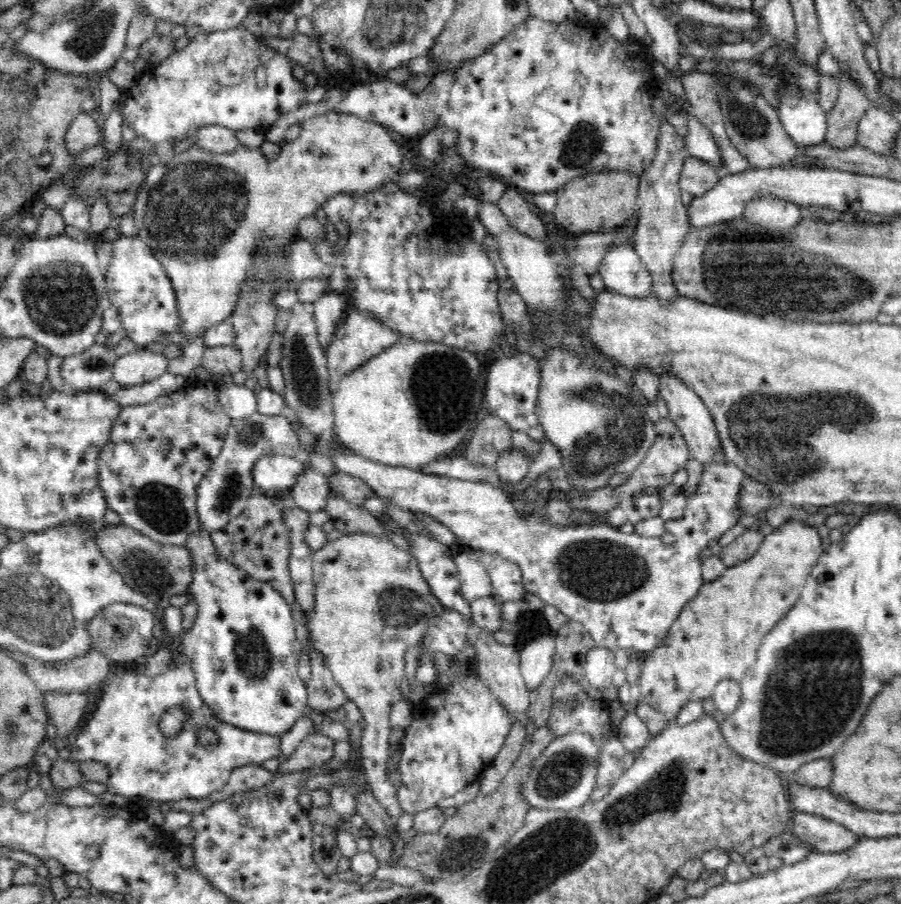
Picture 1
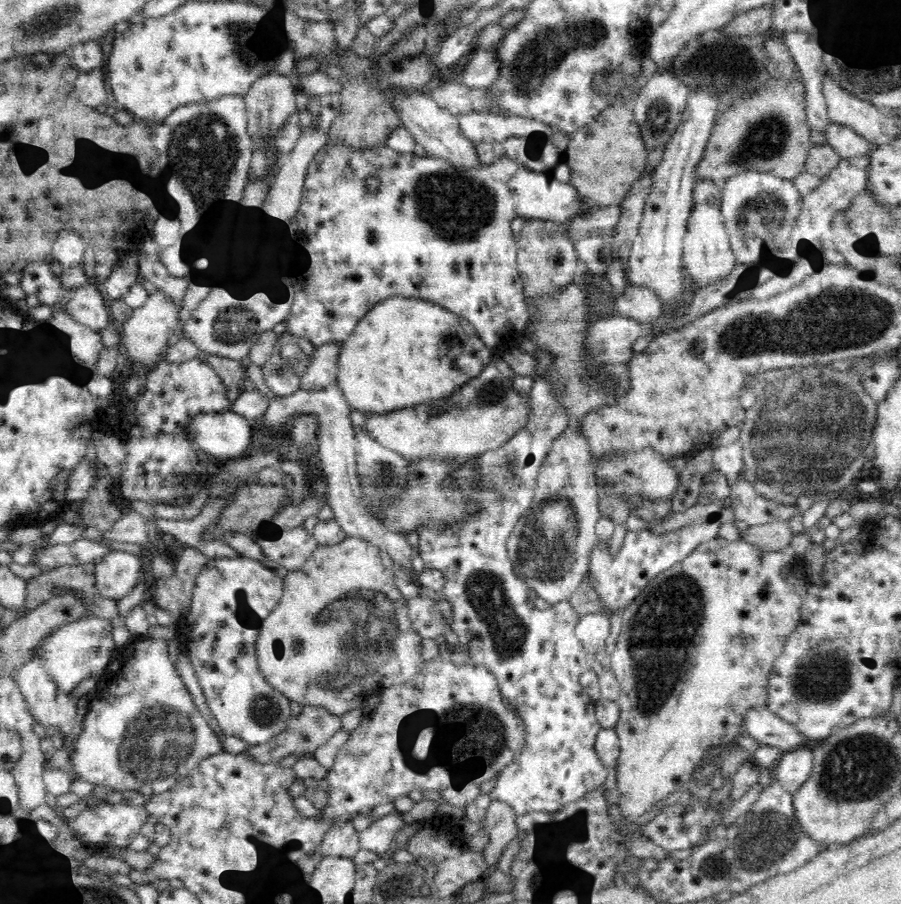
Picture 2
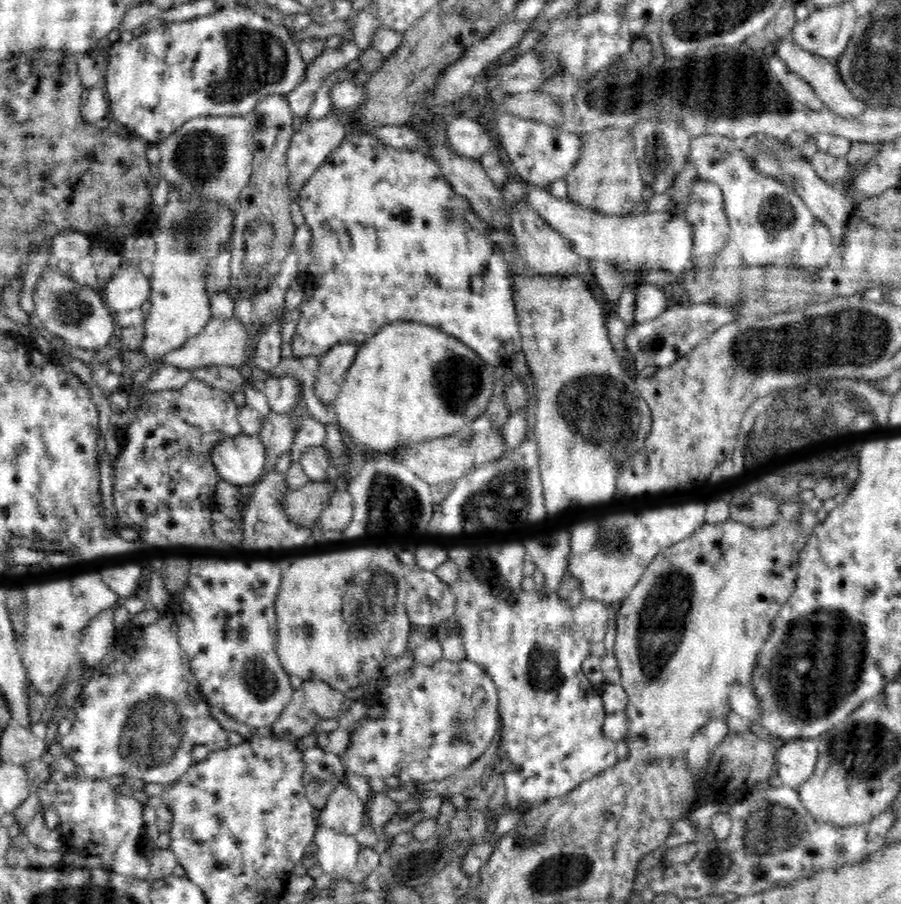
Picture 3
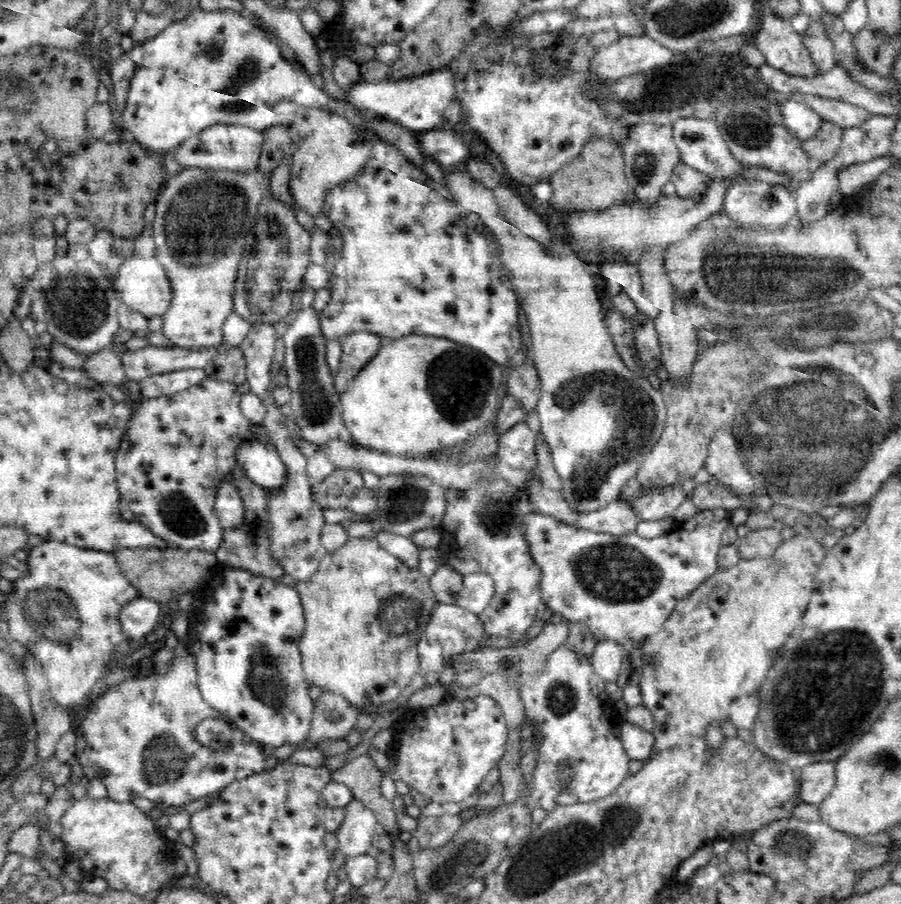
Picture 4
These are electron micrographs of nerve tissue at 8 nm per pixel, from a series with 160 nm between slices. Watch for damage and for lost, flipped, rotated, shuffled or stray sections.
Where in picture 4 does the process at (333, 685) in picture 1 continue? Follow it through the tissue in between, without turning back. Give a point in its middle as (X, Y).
(335, 718)

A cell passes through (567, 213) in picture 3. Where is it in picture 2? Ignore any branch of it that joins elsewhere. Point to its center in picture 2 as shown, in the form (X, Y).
(437, 233)

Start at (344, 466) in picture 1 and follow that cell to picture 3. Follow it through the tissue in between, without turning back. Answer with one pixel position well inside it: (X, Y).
(611, 542)

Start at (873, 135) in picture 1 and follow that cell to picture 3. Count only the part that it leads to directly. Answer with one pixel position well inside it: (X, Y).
(793, 83)

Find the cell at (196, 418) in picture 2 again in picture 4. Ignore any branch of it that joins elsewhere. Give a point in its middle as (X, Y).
(259, 461)

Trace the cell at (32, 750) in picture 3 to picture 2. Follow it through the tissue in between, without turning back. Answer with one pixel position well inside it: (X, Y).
(5, 747)

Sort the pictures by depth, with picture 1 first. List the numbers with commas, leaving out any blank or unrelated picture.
1, 4, 3, 2

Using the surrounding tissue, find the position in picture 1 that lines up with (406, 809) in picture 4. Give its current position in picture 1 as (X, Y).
(395, 804)

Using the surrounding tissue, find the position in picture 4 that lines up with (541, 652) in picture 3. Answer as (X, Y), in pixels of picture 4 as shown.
(556, 677)

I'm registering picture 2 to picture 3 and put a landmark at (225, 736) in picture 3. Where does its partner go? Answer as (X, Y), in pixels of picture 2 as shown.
(228, 752)

